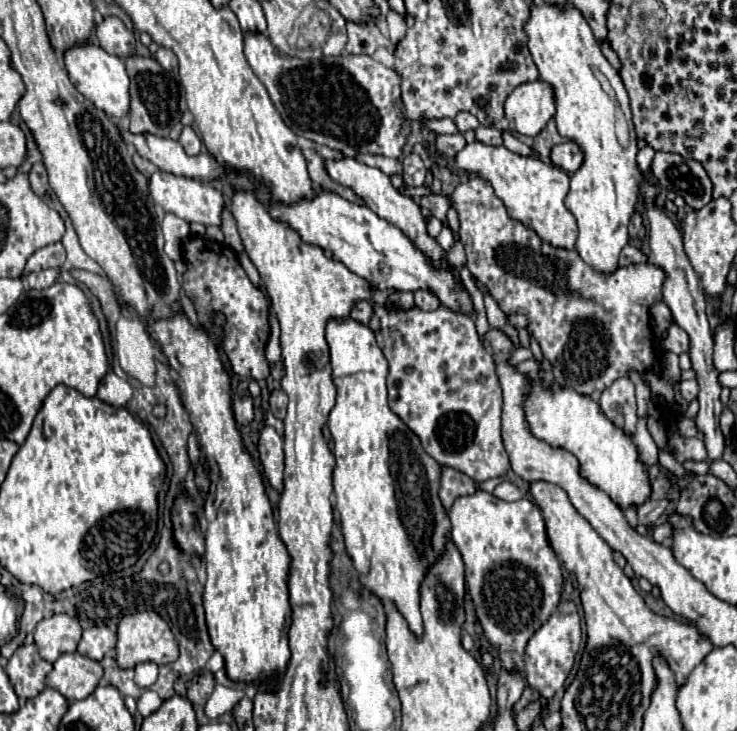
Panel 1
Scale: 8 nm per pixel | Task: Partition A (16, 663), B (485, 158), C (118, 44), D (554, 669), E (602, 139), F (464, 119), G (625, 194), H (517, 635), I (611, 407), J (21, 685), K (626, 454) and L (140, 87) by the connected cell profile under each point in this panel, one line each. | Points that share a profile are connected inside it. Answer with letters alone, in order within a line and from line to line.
A J
B
C
D
E G
F
H
I
K
L

